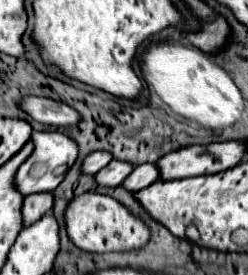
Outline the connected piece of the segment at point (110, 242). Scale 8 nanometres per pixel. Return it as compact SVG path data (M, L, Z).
M84 193L70 201L66 209L66 229L68 229L68 237L76 247L92 253L142 249L150 237L150 229L144 225L144 221L138 215L128 211L114 197L100 193Z

